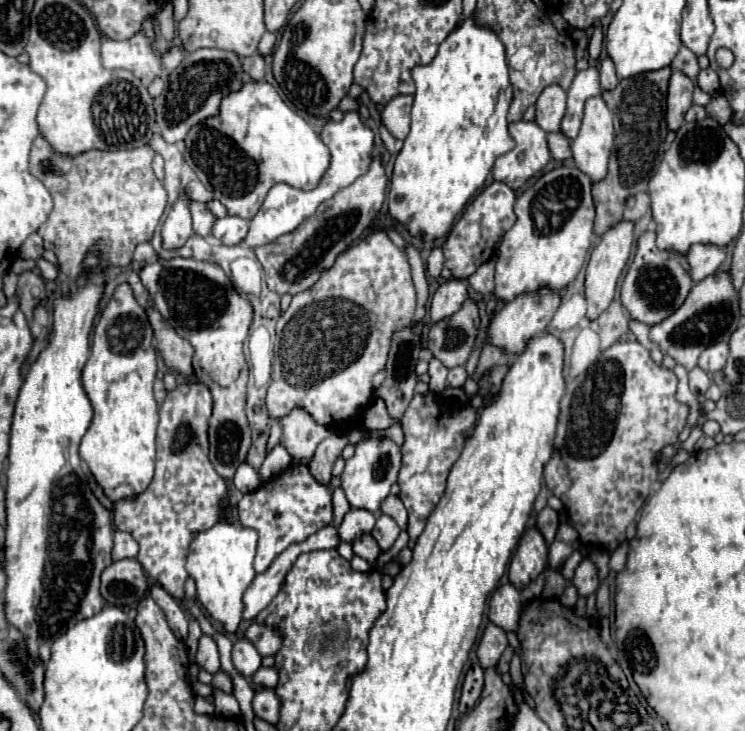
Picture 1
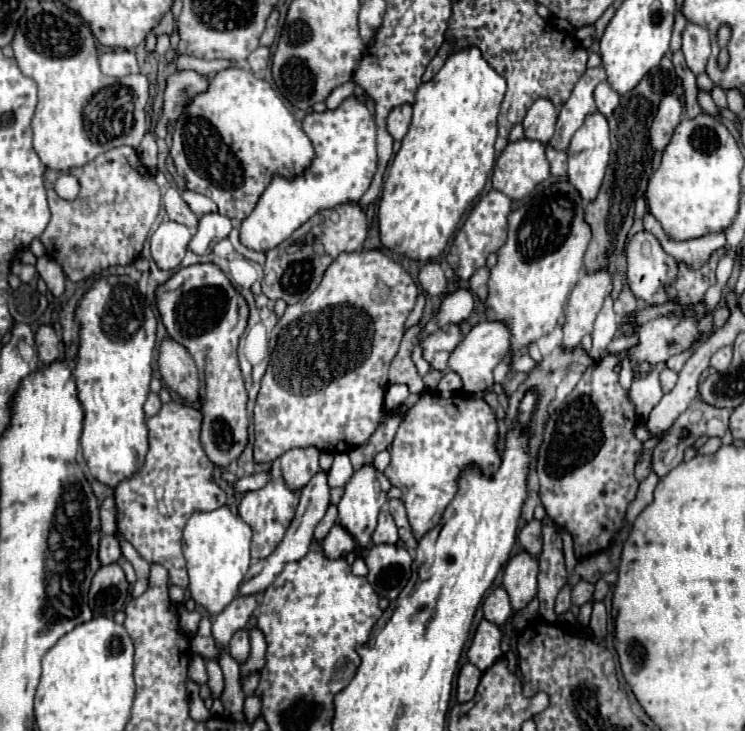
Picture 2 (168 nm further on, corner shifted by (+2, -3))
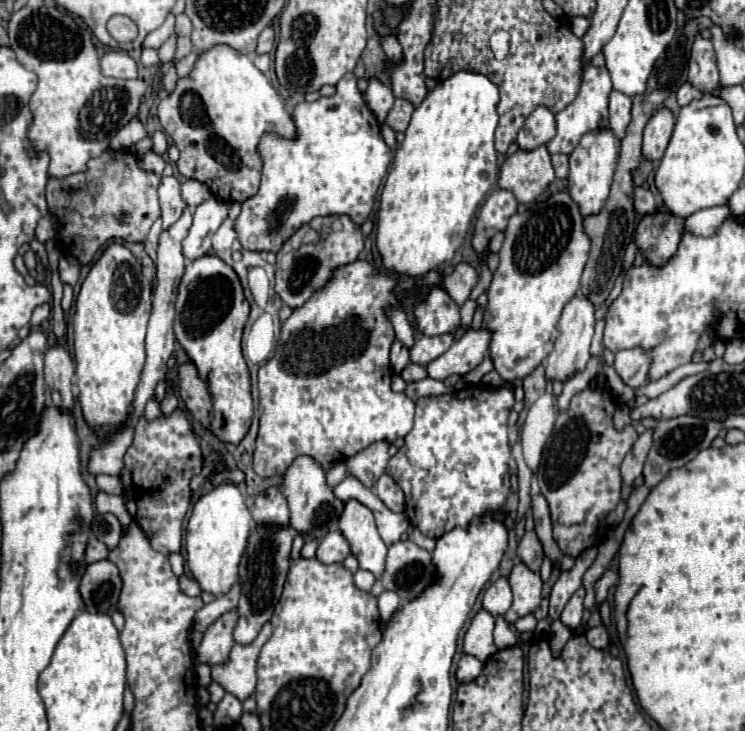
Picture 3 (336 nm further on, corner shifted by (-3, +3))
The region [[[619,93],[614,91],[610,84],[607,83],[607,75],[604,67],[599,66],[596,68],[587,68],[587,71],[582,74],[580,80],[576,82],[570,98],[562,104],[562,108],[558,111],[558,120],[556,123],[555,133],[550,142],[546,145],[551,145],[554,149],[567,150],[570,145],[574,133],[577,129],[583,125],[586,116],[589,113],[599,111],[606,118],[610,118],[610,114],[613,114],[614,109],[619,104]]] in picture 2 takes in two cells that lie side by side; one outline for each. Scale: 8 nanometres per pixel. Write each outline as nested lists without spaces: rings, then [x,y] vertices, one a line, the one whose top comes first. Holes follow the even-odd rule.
[[[603,66],[587,68],[587,71],[582,74],[580,80],[576,82],[574,90],[572,90],[572,94],[570,94],[570,98],[562,104],[562,108],[558,111],[559,114],[554,136],[546,145],[551,145],[551,147],[558,150],[568,149],[570,140],[574,133],[576,133],[577,129],[583,125],[586,116],[588,116],[589,113],[597,111],[597,106],[594,100],[594,90],[596,86],[604,80],[607,80],[607,75]]]
[[[607,80],[602,81],[596,86],[594,90],[594,100],[597,106],[597,111],[605,115],[606,118],[610,118],[610,114],[613,114],[614,109],[619,104],[619,93],[614,91]]]

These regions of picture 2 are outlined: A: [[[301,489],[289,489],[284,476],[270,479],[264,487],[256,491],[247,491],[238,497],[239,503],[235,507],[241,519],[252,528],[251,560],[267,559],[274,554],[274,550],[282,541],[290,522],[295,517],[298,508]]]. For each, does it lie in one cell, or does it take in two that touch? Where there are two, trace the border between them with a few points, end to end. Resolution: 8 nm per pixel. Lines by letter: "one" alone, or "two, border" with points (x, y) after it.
A: one

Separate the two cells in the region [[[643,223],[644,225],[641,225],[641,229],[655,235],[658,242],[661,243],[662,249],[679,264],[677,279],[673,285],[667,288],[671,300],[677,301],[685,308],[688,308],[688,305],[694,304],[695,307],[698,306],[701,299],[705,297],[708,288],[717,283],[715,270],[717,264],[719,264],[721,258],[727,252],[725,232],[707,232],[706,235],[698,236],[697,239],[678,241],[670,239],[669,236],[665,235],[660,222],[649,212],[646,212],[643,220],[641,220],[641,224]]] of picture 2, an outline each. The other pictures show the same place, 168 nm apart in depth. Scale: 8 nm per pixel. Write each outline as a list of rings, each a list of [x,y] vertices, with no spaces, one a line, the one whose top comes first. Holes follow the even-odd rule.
[[[646,212],[641,220],[641,224],[643,223],[641,229],[655,235],[662,249],[671,255],[677,264],[684,264],[691,270],[698,270],[709,263],[714,252],[727,248],[725,232],[707,232],[706,235],[698,236],[697,239],[678,241],[665,235],[660,222],[649,212]]]
[[[727,248],[714,252],[709,263],[698,270],[691,270],[684,264],[679,264],[677,279],[673,285],[667,288],[671,300],[677,301],[685,308],[694,304],[695,307],[698,306],[701,299],[705,297],[708,288],[717,283],[715,270],[726,252]]]

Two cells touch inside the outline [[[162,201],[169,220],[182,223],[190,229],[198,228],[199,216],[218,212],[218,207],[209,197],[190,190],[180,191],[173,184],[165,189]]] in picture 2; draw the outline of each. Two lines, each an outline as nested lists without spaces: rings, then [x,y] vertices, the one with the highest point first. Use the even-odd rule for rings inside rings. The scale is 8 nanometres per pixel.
[[[170,184],[165,189],[162,201],[164,201],[169,220],[182,223],[182,225],[186,225],[190,229],[198,228],[199,216],[194,214],[190,207],[187,206],[186,201],[181,197],[181,191],[175,185]]]
[[[190,190],[181,191],[181,197],[184,198],[186,204],[197,216],[207,215],[210,212],[218,212],[218,207],[215,206],[214,201]]]

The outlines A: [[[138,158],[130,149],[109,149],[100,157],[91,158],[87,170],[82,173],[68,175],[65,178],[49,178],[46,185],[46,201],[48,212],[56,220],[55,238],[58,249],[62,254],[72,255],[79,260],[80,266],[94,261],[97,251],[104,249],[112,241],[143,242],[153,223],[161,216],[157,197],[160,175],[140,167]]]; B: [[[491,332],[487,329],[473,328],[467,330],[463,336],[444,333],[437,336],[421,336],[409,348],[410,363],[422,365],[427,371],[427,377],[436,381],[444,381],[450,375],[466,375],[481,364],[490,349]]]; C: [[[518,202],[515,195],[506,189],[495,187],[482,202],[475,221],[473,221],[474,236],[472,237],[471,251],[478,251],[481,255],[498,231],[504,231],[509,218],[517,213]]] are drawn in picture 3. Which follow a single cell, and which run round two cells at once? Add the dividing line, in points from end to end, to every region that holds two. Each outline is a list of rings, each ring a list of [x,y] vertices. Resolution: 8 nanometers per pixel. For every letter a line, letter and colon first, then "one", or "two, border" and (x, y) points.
A: one
B: two, border (455, 336), (450, 347), (425, 367)
C: one

